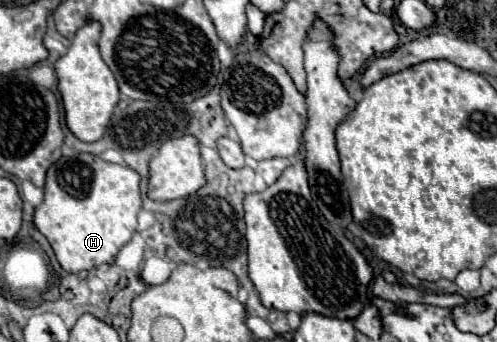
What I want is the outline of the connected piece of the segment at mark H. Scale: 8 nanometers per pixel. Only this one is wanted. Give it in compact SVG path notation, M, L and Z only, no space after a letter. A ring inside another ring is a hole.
M77 154L71 158L57 160L47 170L45 200L35 208L35 226L53 246L59 264L67 272L81 272L113 262L117 252L131 240L137 230L137 212L141 210L139 194L139 174L133 168L111 164L95 154Z

